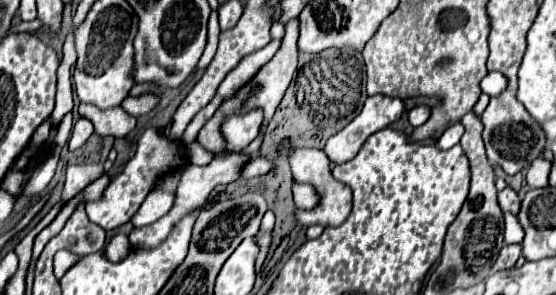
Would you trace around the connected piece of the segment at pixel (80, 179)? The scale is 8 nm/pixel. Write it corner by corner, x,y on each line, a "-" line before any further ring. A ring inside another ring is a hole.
100,163
94,165
70,165
66,169
66,183
64,183
64,193
62,193
62,201
70,201
80,189
84,189
88,183
92,183
94,179
98,179
104,173

